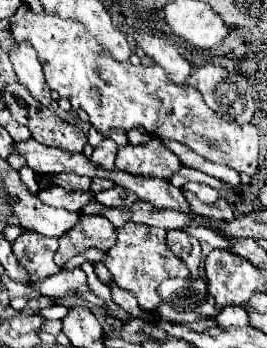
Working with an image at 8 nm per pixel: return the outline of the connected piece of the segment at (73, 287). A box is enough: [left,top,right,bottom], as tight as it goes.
[38,268,102,306]

